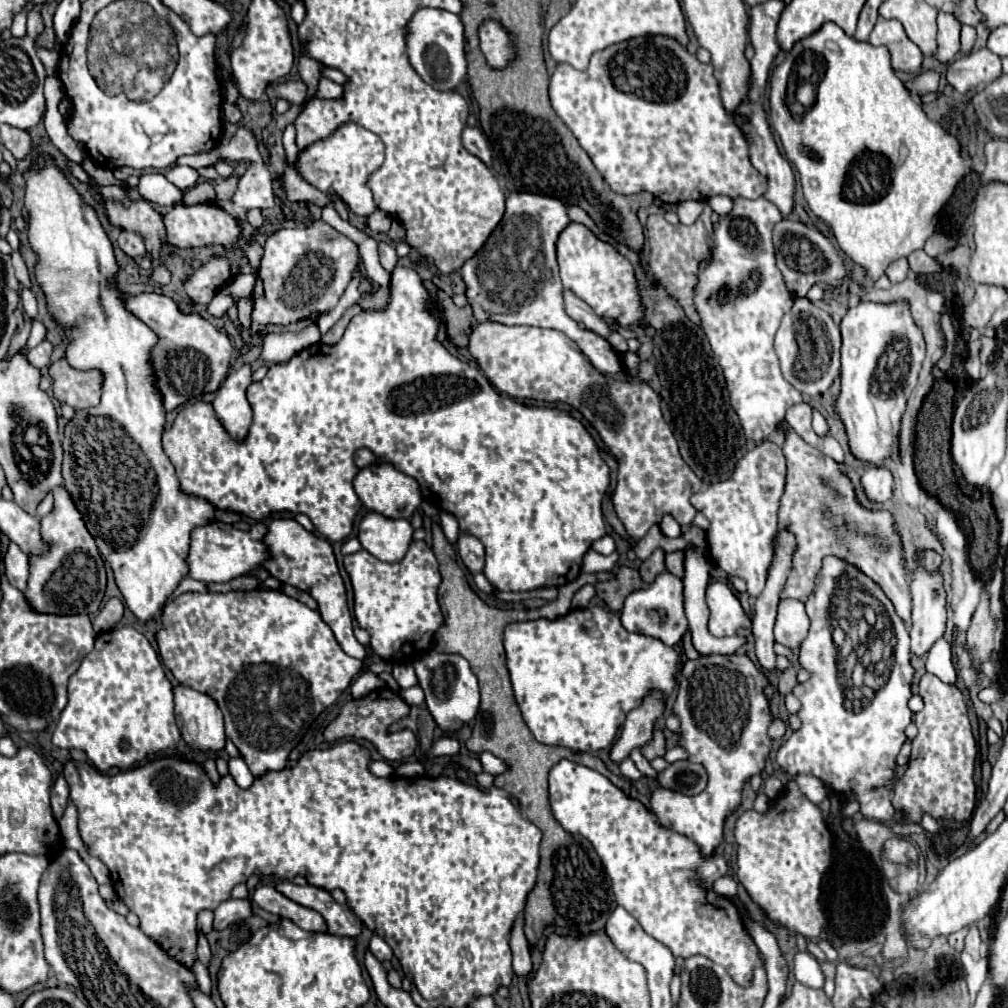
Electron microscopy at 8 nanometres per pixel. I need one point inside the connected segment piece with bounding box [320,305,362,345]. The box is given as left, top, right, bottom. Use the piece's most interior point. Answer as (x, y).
(335, 334)

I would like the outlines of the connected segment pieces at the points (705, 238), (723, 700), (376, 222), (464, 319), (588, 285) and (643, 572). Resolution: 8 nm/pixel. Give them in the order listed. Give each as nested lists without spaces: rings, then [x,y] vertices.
[[[704,205],[704,211],[694,225],[682,225],[682,223],[670,225],[662,215],[650,215],[648,223],[646,223],[648,245],[650,245],[648,267],[654,273],[654,277],[670,291],[670,295],[674,295],[678,299],[678,303],[684,307],[690,321],[694,321],[696,325],[700,323],[700,315],[694,305],[698,273],[700,273],[700,265],[708,263],[710,253],[712,253],[714,227],[712,227],[710,215],[712,215],[712,209],[708,205]]]
[[[708,655],[698,657],[696,661],[686,661],[678,673],[678,695],[674,703],[674,713],[680,717],[682,745],[690,755],[700,755],[700,763],[708,771],[708,787],[694,797],[688,797],[678,791],[658,789],[650,791],[650,807],[658,815],[658,821],[674,831],[690,837],[702,847],[704,853],[712,853],[722,841],[722,827],[726,815],[740,803],[740,793],[744,781],[764,769],[764,759],[770,753],[768,725],[772,723],[770,703],[764,697],[762,689],[766,685],[766,675],[756,667],[746,655]]]
[[[375,211],[372,215],[370,215],[367,219],[368,226],[373,231],[380,231],[380,233],[386,233],[388,229],[390,229],[390,223],[392,223],[392,219],[382,211]]]
[[[442,289],[436,291],[436,301],[438,301],[440,309],[442,309],[442,319],[446,323],[446,335],[450,337],[452,345],[466,347],[470,325],[472,325],[472,309],[470,309],[470,305],[466,303],[464,307],[456,307],[452,303],[452,299]]]
[[[570,223],[556,241],[562,285],[582,301],[586,301],[598,317],[614,319],[620,327],[638,327],[646,315],[640,299],[638,279],[632,263],[620,255],[610,243],[600,241],[590,229],[580,223]]]
[[[656,549],[646,561],[642,561],[640,565],[640,577],[646,585],[650,585],[658,573],[664,571],[664,551]]]

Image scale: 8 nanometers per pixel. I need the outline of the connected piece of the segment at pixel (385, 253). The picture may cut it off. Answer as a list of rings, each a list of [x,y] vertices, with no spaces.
[[[378,243],[378,253],[380,253],[380,263],[382,263],[382,267],[388,271],[388,273],[392,273],[392,269],[396,267],[396,249],[392,247],[392,245],[388,245],[388,243]]]

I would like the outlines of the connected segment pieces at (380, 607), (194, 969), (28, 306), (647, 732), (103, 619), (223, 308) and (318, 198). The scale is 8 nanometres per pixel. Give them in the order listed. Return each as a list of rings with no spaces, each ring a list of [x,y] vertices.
[[[412,541],[408,553],[398,563],[384,563],[372,557],[368,551],[358,551],[344,557],[344,569],[350,575],[354,587],[354,617],[362,629],[370,633],[370,651],[390,663],[412,663],[432,647],[436,631],[444,625],[444,617],[438,605],[440,573],[432,549],[424,541]]]
[[[196,961],[196,963],[192,963],[192,967],[188,967],[190,969],[190,973],[196,977],[196,983],[198,983],[198,987],[206,993],[206,995],[210,995],[210,987],[212,987],[212,983],[210,983],[210,975],[208,975],[208,969],[200,963],[200,961]]]
[[[22,289],[22,303],[24,303],[24,313],[26,313],[26,317],[30,317],[30,319],[36,319],[36,315],[38,315],[38,309],[36,309],[36,297],[34,297],[34,293],[30,291],[30,289]]]
[[[650,695],[650,699],[642,703],[642,707],[630,711],[620,737],[610,749],[610,759],[616,765],[628,759],[634,749],[640,749],[652,741],[654,723],[662,715],[662,709],[664,709],[662,695]]]
[[[110,599],[100,609],[100,613],[96,615],[96,619],[94,619],[94,631],[102,633],[102,631],[108,631],[108,629],[116,627],[120,623],[122,615],[124,615],[124,605],[120,603],[120,599]]]
[[[214,295],[214,299],[210,301],[210,305],[208,305],[208,311],[212,313],[212,315],[216,315],[216,317],[220,317],[220,315],[224,315],[228,309],[230,309],[230,305],[232,305],[232,299],[228,297],[228,295]]]
[[[286,167],[284,175],[282,175],[282,183],[284,183],[284,191],[290,201],[314,201],[320,207],[324,207],[328,203],[328,195],[324,195],[324,193],[316,191],[312,185],[308,185],[294,167]]]

